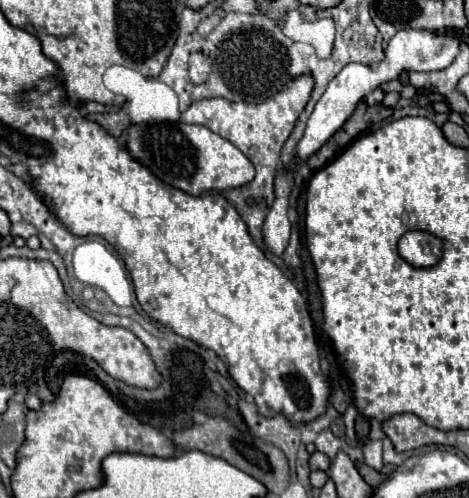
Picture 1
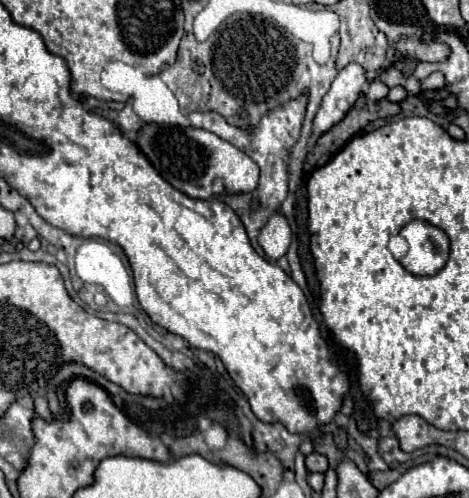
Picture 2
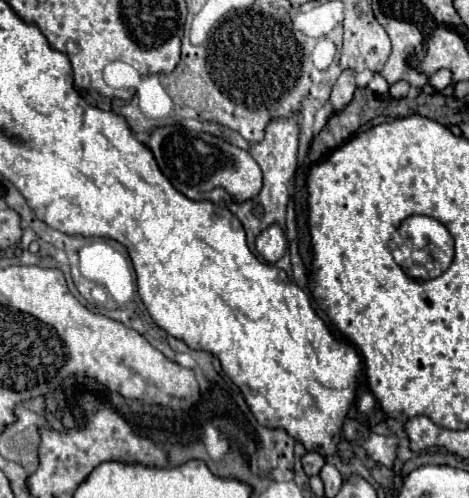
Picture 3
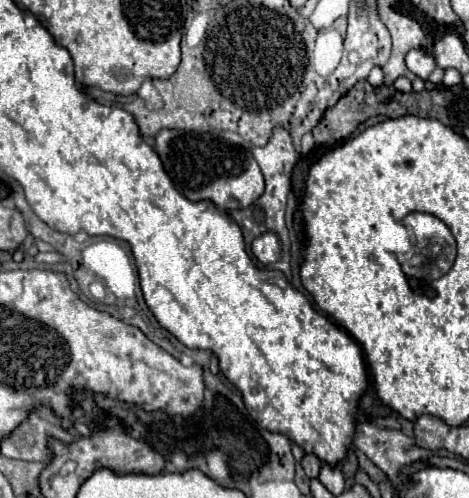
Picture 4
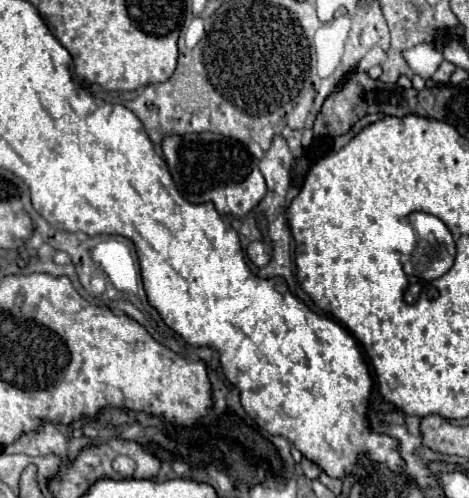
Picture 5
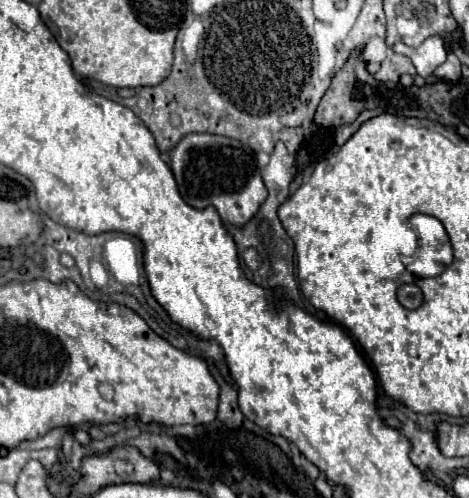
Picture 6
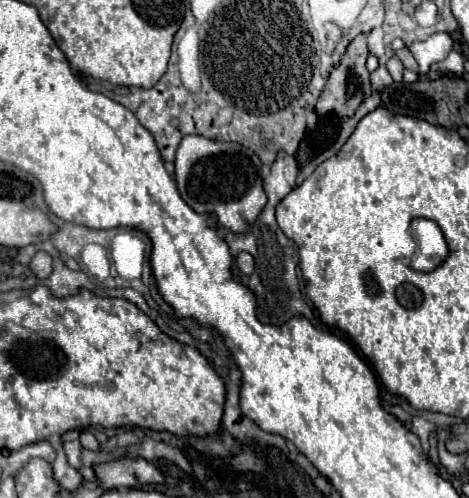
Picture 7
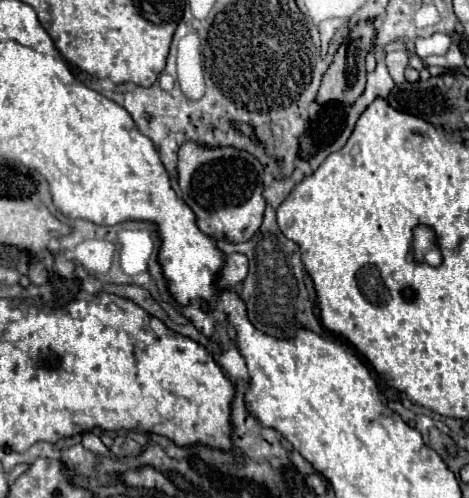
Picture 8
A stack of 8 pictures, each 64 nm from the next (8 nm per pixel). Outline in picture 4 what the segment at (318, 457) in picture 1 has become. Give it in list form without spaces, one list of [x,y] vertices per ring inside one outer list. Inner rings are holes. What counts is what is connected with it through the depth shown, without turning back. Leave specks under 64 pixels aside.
[[[306,454],[306,456],[302,458],[302,468],[304,468],[304,472],[306,472],[308,478],[318,478],[320,466],[322,466],[320,460],[318,460],[316,456],[312,456],[312,454]]]

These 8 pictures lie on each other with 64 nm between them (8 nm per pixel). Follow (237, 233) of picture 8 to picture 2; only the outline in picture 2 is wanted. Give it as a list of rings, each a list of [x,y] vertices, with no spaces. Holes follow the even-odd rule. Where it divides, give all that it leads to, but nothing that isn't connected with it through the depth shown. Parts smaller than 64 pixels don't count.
[[[146,124],[140,130],[138,148],[150,158],[164,180],[190,198],[208,200],[216,194],[252,192],[260,180],[260,168],[246,152],[202,128]]]

